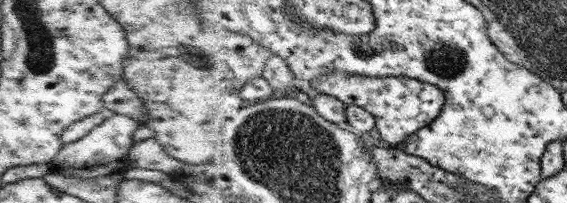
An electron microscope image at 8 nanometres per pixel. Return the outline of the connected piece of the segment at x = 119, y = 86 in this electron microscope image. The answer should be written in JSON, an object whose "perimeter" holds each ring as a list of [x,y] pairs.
{"perimeter":[[[123,79],[119,80],[102,98],[108,114],[120,113],[136,119],[141,124],[149,120],[144,101]]]}

